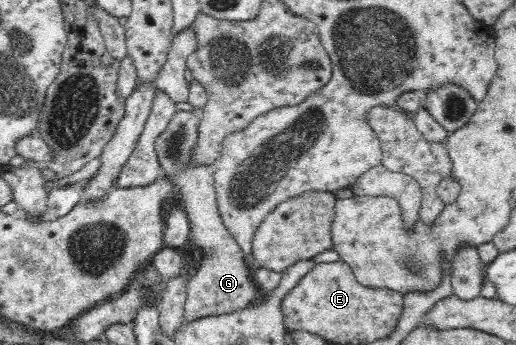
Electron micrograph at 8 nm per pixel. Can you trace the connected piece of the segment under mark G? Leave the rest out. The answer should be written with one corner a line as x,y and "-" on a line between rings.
179,110
171,116
168,126
158,135
154,142
162,175
180,187
179,200
187,213
191,224
189,242
202,252
202,260
196,268
196,274
189,278
186,288
187,299
184,321
191,321
210,315
238,312
250,304
259,302
258,289
250,279
250,263
240,245
232,238
224,226
217,209
213,167
194,165
193,150
199,137
199,113

